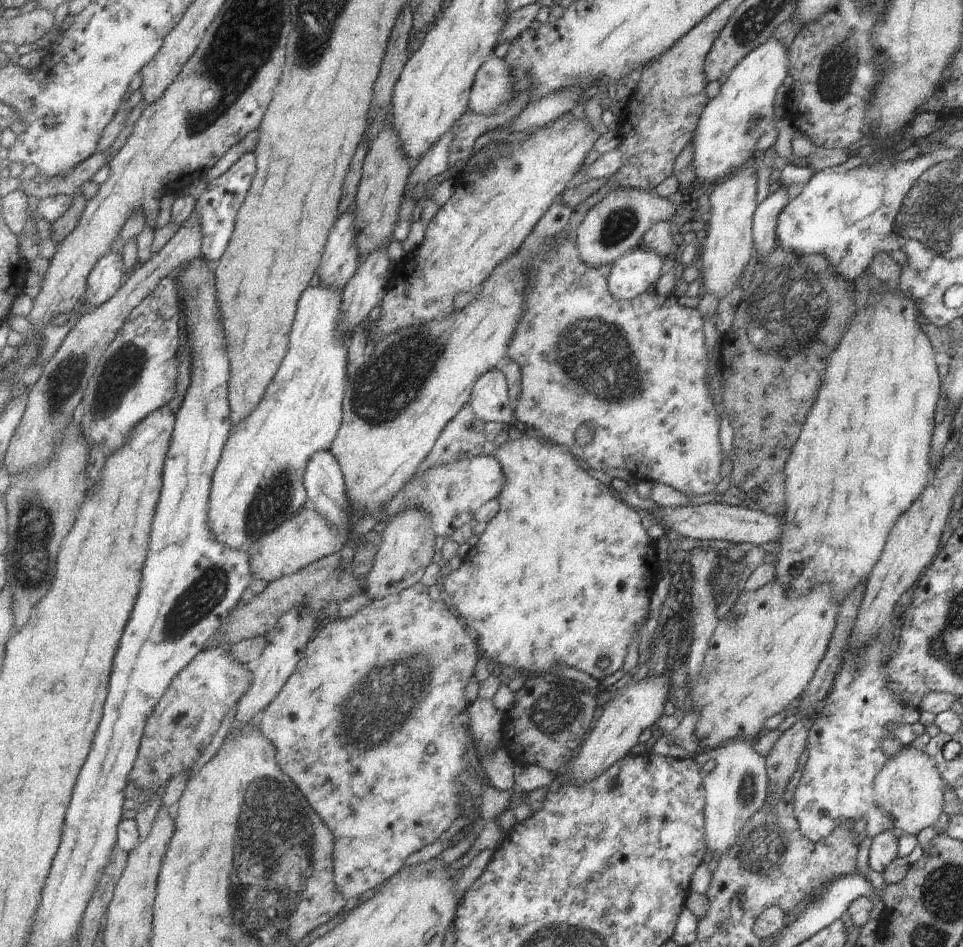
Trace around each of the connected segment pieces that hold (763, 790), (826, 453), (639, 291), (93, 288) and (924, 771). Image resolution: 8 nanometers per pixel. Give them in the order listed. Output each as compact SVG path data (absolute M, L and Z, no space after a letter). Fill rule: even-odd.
M728 741L723 747L697 750L691 755L704 764L708 772L708 850L722 857L737 842L740 832L752 815L762 809L767 800L768 775L765 757L756 753L753 742Z
M872 292L872 296L874 296L874 300L866 308L860 308L856 312L850 326L846 328L846 334L840 338L840 344L832 352L832 356L828 360L828 366L826 366L824 384L821 384L819 388L818 396L815 398L803 424L803 431L794 443L783 468L781 480L782 488L784 488L783 495L787 498L785 500L787 507L783 515L785 527L779 538L780 549L776 552L778 558L774 561L774 564L776 580L782 584L782 588L792 592L792 598L805 595L813 591L814 588L818 588L818 586L828 586L828 590L836 598L836 602L838 604L844 602L844 594L848 594L858 582L867 580L870 576L871 570L875 567L884 550L891 528L896 524L899 516L906 512L921 495L924 487L929 483L932 472L929 461L930 441L935 428L936 404L938 404L942 390L938 367L934 361L937 352L933 349L933 346L930 346L928 338L924 336L924 332L920 330L920 326L916 322L916 306L912 304L912 300L908 300L904 296L896 296L896 292Z
M642 246L616 262L611 274L611 291L620 300L634 300L656 286L665 264L659 253Z
M111 251L100 260L89 279L86 304L96 308L110 302L120 292L128 278L128 275L124 274L124 268L126 268L124 258Z
M913 745L901 748L887 760L876 773L873 787L875 803L883 809L900 834L917 835L923 828L933 826L943 813L946 784L932 757Z

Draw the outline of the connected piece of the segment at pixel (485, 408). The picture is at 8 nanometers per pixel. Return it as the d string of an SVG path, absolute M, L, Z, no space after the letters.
M502 366L489 370L480 378L470 403L480 418L488 422L503 422L511 428L519 422L509 380Z

